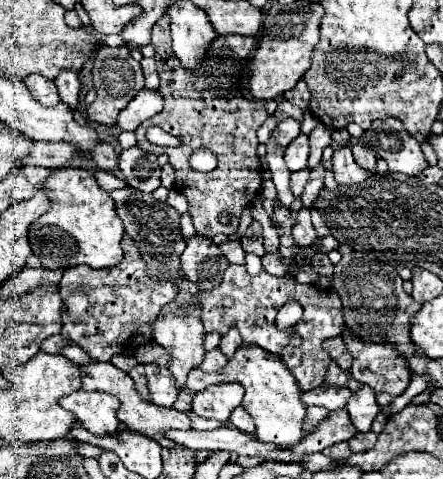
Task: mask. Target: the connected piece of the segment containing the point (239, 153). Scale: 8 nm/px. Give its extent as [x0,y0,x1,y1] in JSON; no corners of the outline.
[137,16,267,238]

